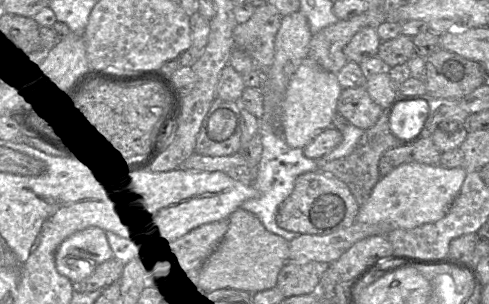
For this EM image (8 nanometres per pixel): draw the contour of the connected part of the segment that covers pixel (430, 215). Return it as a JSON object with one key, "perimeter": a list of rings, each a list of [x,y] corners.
{"perimeter":[[[417,162],[404,163],[374,186],[367,202],[360,206],[356,222],[390,223],[395,229],[412,229],[440,220],[458,195],[467,171],[463,167],[445,168]]]}

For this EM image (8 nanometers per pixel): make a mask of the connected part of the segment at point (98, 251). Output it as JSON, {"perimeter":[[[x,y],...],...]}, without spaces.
{"perimeter":[[[97,227],[78,231],[66,238],[55,252],[55,267],[59,274],[78,284],[90,276],[95,268],[114,257],[105,232]]]}

